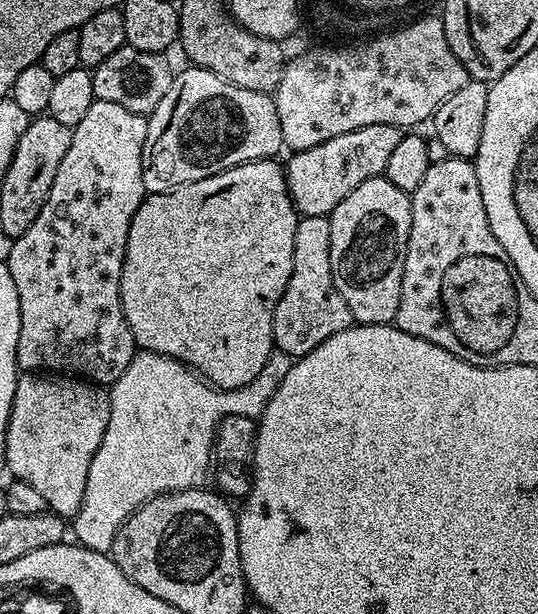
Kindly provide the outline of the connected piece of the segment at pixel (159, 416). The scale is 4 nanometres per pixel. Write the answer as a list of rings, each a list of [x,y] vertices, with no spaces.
[[[273,348],[266,359],[266,367],[237,389],[218,389],[209,385],[194,369],[166,355],[137,351],[130,359],[130,367],[110,386],[110,423],[106,423],[106,435],[90,459],[90,475],[86,475],[86,495],[82,495],[82,507],[71,518],[70,529],[76,532],[75,540],[88,549],[108,553],[114,543],[114,535],[126,523],[135,509],[142,507],[160,493],[177,493],[183,489],[199,489],[209,480],[214,465],[214,446],[216,429],[220,421],[234,415],[259,418],[261,411],[270,403],[274,391],[286,379],[293,357],[281,349]]]

